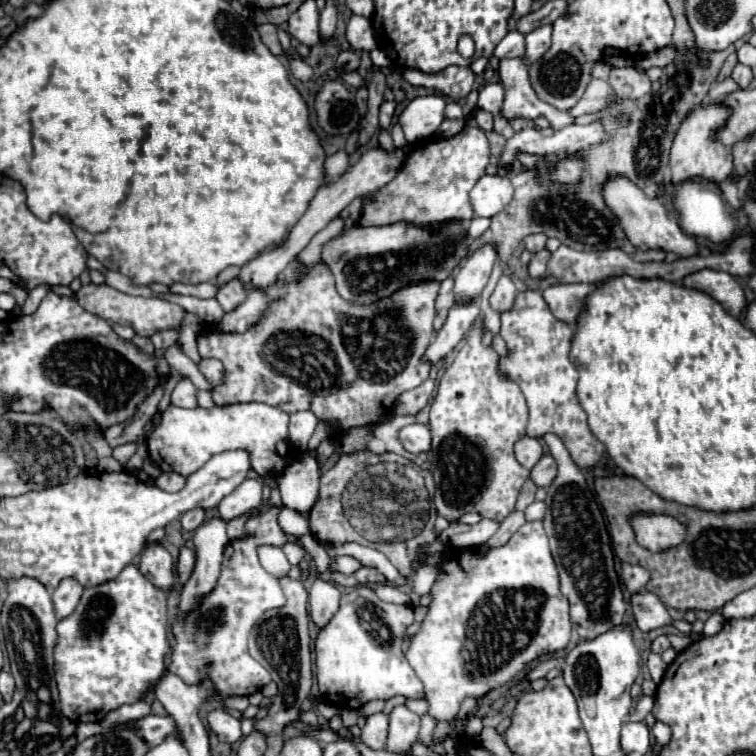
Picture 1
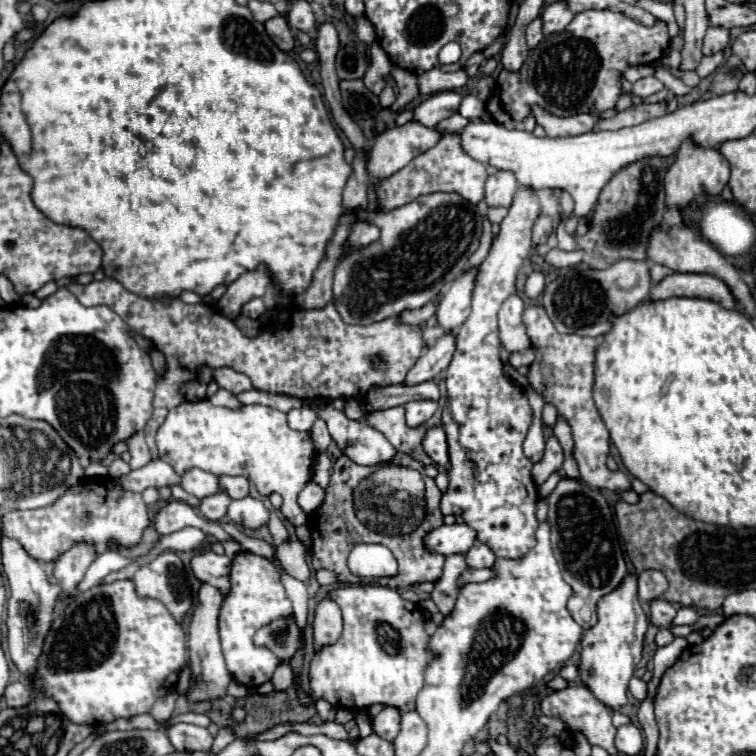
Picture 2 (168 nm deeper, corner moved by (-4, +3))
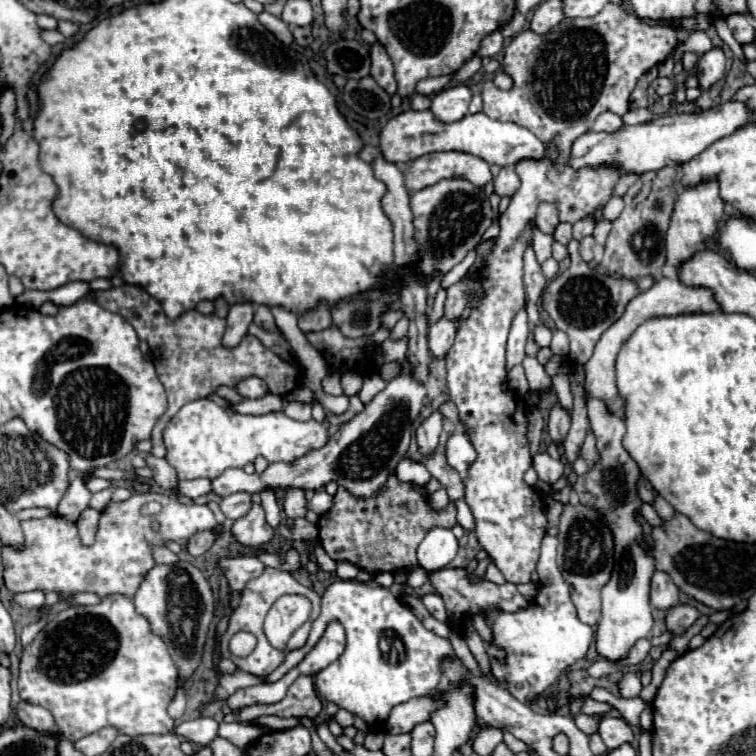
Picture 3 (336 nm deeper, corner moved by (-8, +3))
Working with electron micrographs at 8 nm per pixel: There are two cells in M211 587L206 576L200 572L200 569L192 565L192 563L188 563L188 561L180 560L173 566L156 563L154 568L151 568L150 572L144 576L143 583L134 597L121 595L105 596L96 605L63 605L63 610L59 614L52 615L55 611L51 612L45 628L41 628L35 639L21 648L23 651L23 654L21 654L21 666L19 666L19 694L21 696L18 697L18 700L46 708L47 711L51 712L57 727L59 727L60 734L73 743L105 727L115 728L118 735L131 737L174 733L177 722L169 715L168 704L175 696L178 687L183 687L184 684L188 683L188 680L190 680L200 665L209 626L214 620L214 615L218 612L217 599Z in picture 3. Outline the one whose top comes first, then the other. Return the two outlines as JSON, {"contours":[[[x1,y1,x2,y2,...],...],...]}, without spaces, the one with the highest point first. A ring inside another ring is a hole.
{"contours":[[[180,560,177,564,161,565,144,576,138,592,132,597,135,611,148,620,151,632,160,636,178,672,178,687,183,687,200,665,207,633,217,614,217,599,212,586,198,567]],[[111,595,103,597,102,601,96,605,63,605,62,607,63,610,59,614,52,615,55,611,51,612,45,628,41,628,35,639,21,648,23,651,23,654,21,654,21,666,19,666,19,694,21,696,18,697,18,700,46,708,47,711,51,712,57,727,59,727,60,734,73,743,105,727,115,728,118,735,131,737,174,733,177,722,169,715,168,704,170,704,178,689,177,667,175,667,163,639,151,632,148,620,135,611,132,597]]]}

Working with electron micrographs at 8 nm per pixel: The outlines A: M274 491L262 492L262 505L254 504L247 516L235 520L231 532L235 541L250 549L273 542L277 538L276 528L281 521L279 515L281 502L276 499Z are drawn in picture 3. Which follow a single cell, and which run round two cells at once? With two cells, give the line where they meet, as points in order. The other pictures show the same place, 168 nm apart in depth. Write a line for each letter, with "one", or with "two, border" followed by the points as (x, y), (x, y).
A: two, border (262, 505), (266, 521), (275, 529)

